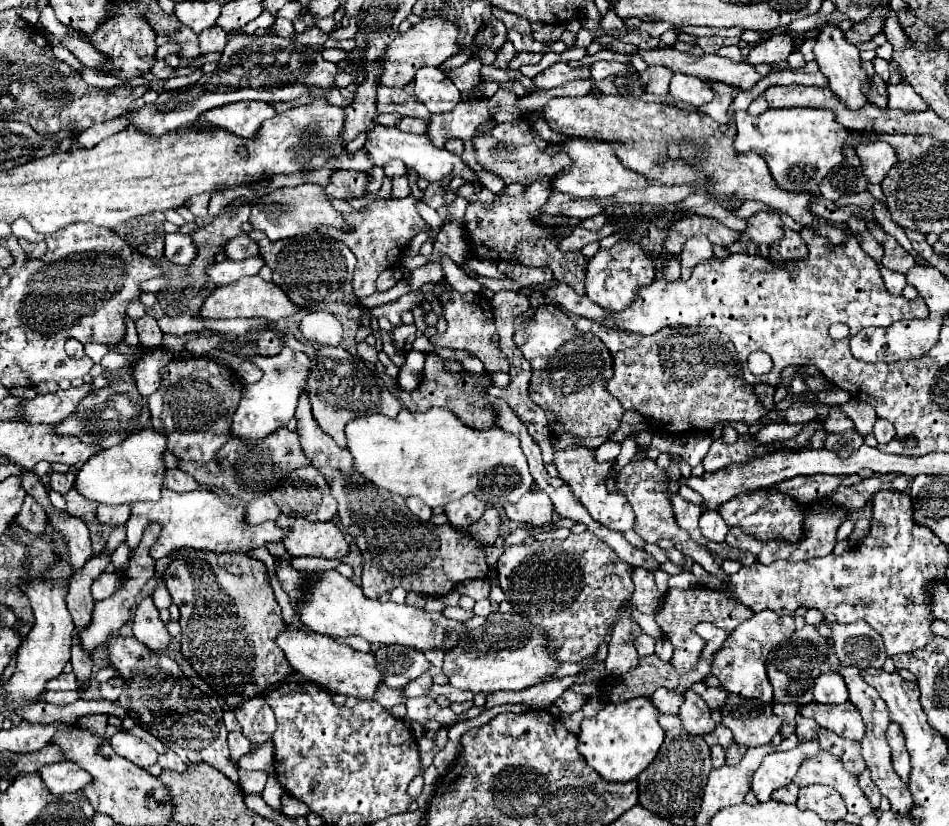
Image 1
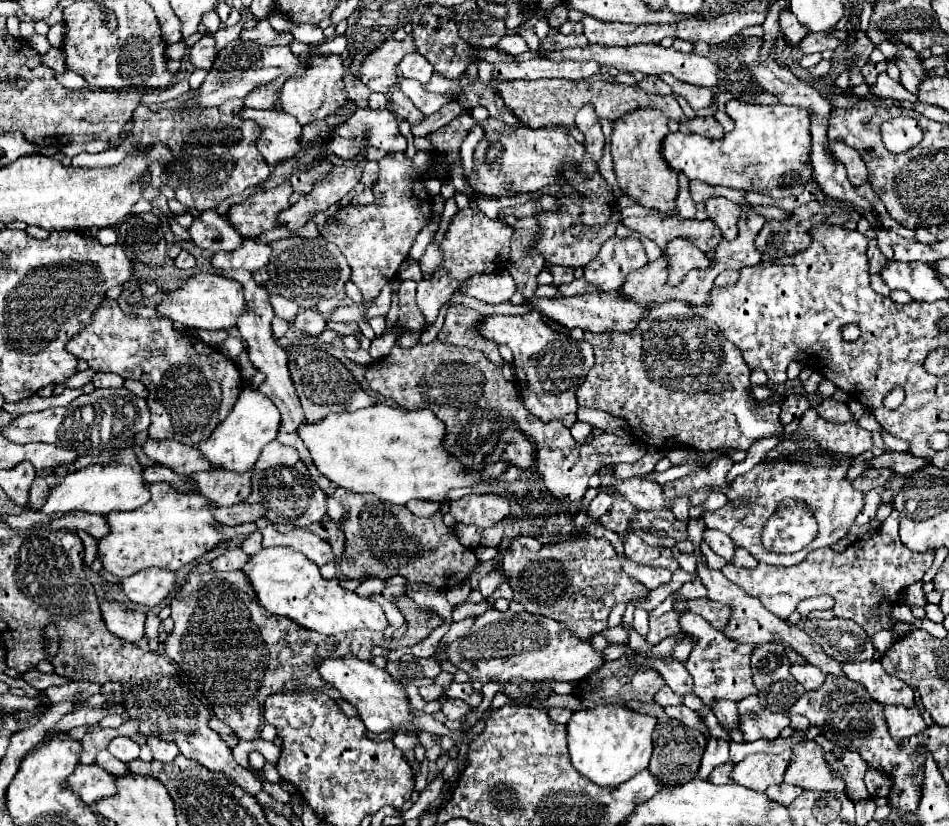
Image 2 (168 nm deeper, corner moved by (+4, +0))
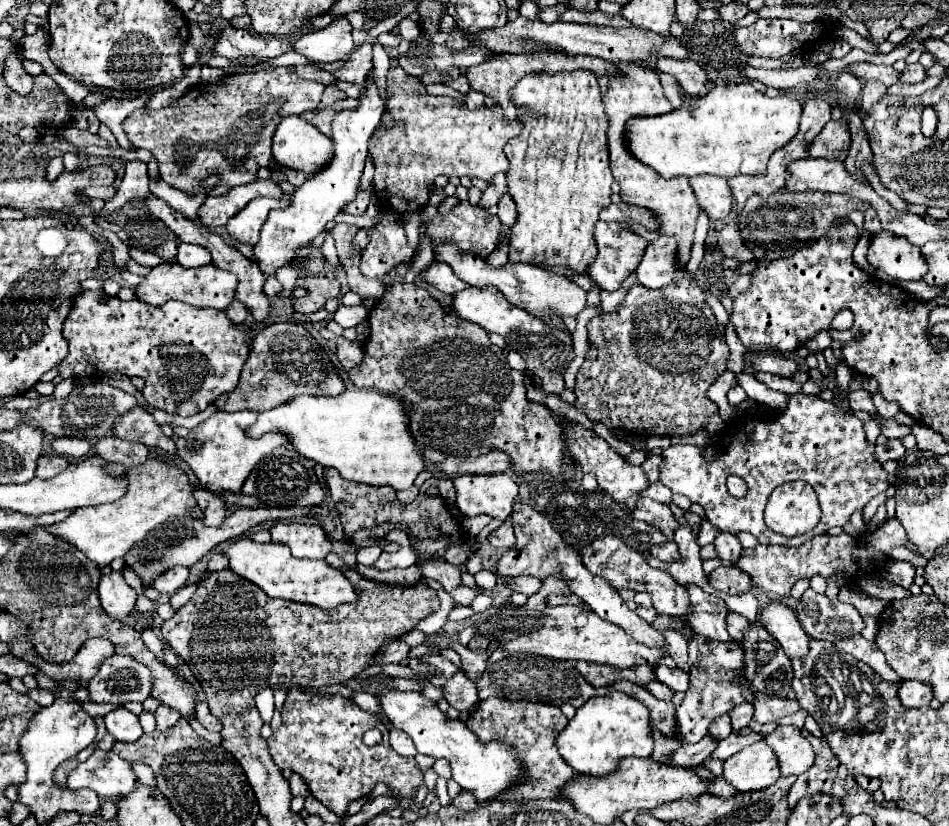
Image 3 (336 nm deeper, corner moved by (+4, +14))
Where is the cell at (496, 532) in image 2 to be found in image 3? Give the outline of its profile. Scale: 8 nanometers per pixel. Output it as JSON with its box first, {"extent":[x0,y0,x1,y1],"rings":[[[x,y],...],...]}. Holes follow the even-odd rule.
{"extent":[487,522,515,548],"rings":[[[503,522],[501,526],[497,526],[489,536],[487,540],[491,542],[491,546],[495,548],[509,548],[515,544],[515,534],[513,534],[513,528],[511,528],[511,522]]]}

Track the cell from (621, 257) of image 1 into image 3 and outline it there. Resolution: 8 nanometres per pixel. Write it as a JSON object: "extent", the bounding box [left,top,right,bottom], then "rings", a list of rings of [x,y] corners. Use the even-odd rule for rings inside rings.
{"extent":[589,222,649,292],"rings":[[[597,222],[595,242],[597,242],[599,252],[597,252],[595,260],[593,260],[593,264],[589,266],[589,276],[603,290],[609,290],[609,292],[617,290],[623,284],[623,280],[637,268],[647,244],[649,244],[649,242],[643,240],[643,236],[635,234],[627,224],[619,224],[619,222]]]}

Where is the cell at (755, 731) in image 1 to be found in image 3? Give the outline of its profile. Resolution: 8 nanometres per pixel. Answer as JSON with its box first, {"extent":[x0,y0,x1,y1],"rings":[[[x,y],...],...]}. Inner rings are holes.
{"extent":[753,692,801,724],"rings":[[[761,692],[755,694],[753,698],[753,706],[755,706],[755,720],[759,724],[765,722],[777,722],[783,716],[789,716],[793,712],[797,712],[801,706],[797,700],[789,700],[789,698],[777,698],[777,696],[765,696]]]}

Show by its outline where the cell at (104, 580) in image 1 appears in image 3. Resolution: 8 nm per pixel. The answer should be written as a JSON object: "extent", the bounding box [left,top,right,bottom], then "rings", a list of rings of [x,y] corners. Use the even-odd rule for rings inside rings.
{"extent":[149,566,189,594],"rings":[[[173,566],[167,572],[159,574],[155,580],[151,580],[149,588],[157,590],[161,594],[173,594],[175,590],[179,590],[185,584],[187,576],[189,576],[189,568],[185,568],[185,566]]]}

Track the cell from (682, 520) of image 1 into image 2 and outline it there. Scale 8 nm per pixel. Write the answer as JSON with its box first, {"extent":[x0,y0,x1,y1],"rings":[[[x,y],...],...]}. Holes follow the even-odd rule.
{"extent":[599,466,688,542],"rings":[[[603,466],[599,472],[601,488],[609,488],[633,506],[633,528],[649,528],[655,526],[659,530],[667,530],[669,537],[677,542],[688,539],[687,526],[679,522],[673,512],[663,508],[663,490],[657,482],[647,478],[615,478],[613,466]]]}

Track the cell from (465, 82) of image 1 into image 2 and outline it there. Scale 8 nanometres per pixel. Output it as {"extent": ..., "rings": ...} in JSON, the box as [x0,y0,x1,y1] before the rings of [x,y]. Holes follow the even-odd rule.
{"extent":[496,34,528,55],"rings":[[[518,34],[505,35],[496,45],[496,49],[497,47],[511,55],[518,55],[528,50],[528,48],[526,48],[526,42],[522,40],[522,37]]]}

